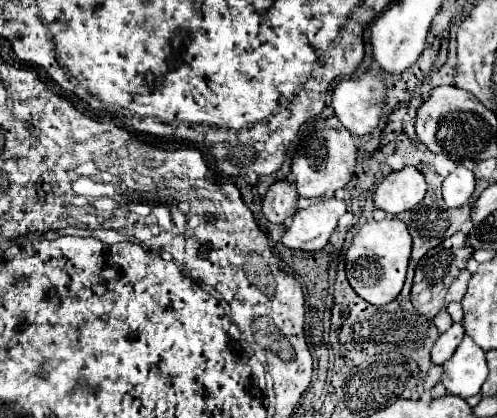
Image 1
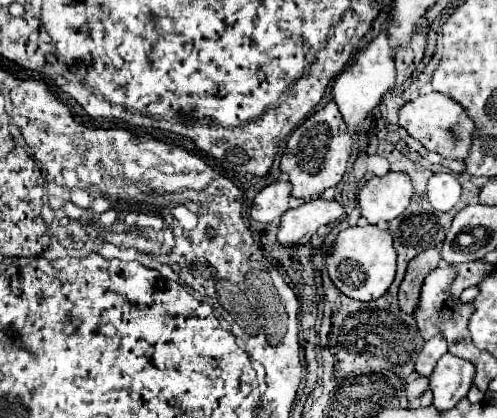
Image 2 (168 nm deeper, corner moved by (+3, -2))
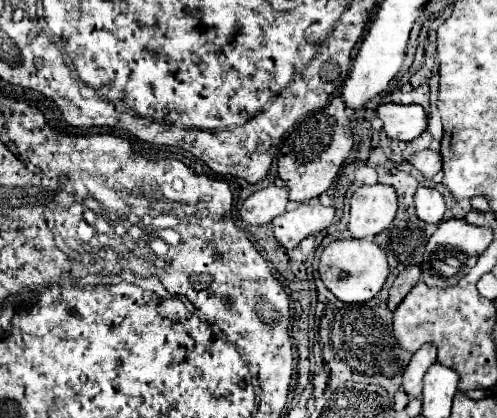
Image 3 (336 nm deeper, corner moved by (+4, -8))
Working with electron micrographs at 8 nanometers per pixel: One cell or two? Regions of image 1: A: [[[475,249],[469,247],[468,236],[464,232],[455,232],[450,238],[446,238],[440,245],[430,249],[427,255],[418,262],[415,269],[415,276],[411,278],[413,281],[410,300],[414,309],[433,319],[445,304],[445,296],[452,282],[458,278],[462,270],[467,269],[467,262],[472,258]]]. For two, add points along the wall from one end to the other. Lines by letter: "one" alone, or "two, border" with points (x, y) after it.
A: one

